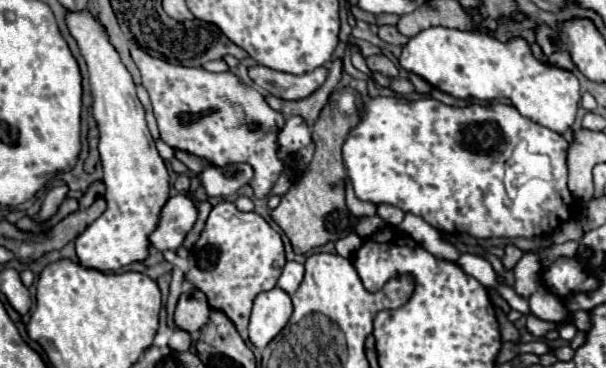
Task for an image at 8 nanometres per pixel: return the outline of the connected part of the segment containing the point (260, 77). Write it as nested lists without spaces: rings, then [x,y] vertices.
[[[255,64],[249,68],[249,78],[255,82],[255,86],[261,92],[273,94],[283,100],[301,100],[315,92],[327,78],[327,68],[317,68],[309,74],[287,74],[287,72],[277,72],[267,66]]]

